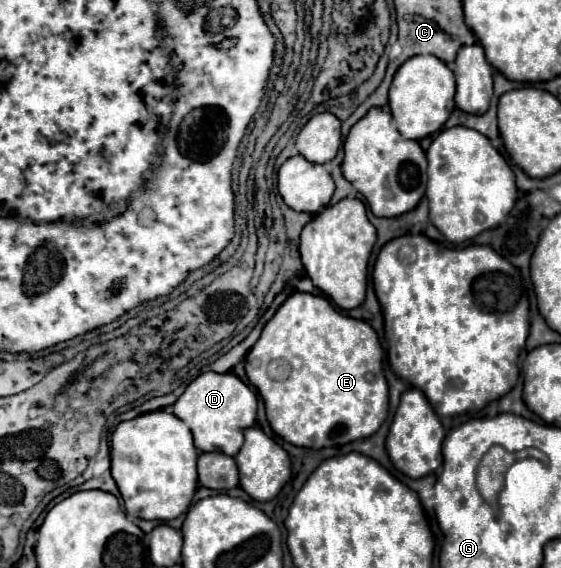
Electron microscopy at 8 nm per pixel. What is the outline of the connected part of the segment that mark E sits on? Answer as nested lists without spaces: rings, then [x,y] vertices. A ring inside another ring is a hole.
[[[294,292],[288,296],[266,322],[258,342],[248,352],[246,374],[266,404],[266,418],[272,430],[294,446],[344,446],[372,436],[388,416],[388,384],[382,372],[382,346],[378,334],[368,322],[342,316],[324,296],[308,292]],[[274,360],[284,360],[286,366],[272,368]]]

